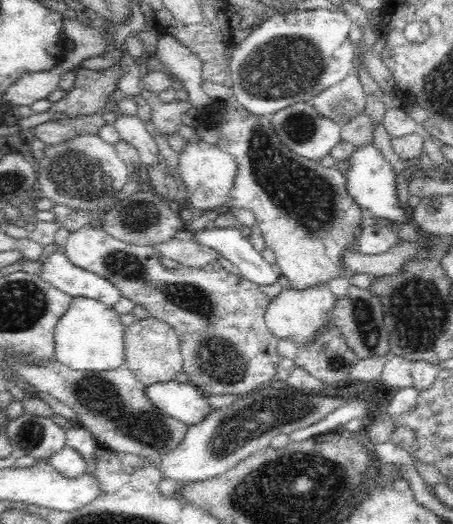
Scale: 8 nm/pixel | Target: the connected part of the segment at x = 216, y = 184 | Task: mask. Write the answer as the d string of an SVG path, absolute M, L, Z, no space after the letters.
M198 137L198 142L186 140L185 148L178 153L178 173L188 192L187 206L195 213L202 213L216 206L228 205L229 193L237 174L237 163L230 154Z

